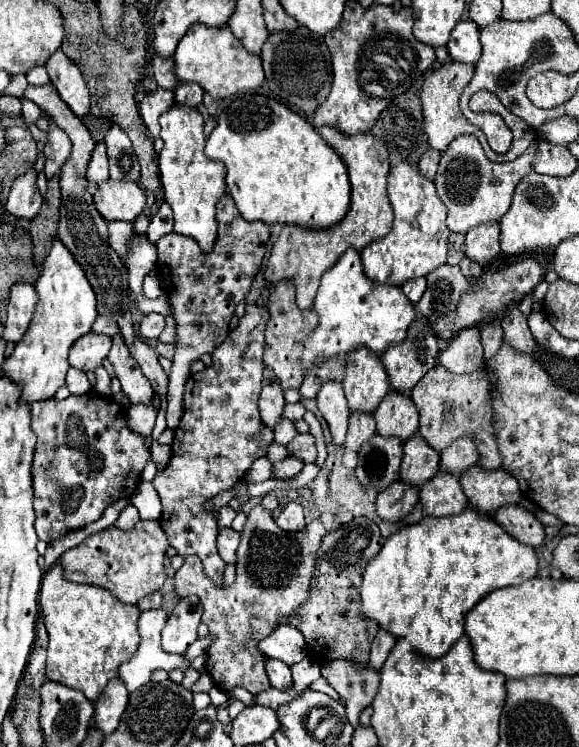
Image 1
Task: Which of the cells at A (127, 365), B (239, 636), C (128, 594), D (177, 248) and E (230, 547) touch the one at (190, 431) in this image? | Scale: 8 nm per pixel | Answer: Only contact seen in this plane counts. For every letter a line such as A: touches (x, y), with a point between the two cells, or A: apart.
A: apart
B: touches (203, 570)
C: touches (164, 532)
D: touches (182, 402)
E: touches (217, 548)

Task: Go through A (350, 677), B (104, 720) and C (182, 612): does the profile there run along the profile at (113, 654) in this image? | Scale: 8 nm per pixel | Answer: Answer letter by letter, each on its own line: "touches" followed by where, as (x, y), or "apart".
A: apart
B: touches (104, 687)
C: apart

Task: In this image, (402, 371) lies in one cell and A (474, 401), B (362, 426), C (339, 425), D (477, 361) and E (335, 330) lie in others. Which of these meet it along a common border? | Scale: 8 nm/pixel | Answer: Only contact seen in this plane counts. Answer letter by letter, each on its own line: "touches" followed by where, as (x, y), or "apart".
A: touches (422, 377)
B: apart
C: apart
D: touches (437, 354)
E: touches (402, 341)

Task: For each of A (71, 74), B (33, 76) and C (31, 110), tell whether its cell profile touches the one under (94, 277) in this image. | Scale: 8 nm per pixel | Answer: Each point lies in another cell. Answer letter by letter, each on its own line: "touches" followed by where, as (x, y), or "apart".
A: touches (64, 101)
B: touches (39, 84)
C: touches (35, 103)

